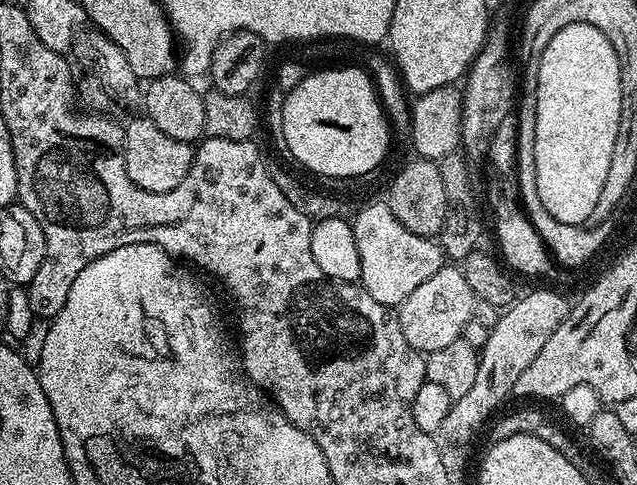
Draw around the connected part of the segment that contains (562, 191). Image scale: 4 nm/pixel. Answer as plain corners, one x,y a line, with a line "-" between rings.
567,25
543,51
535,87
534,148
539,199
559,222
584,225
603,191
619,127
619,58
595,26

